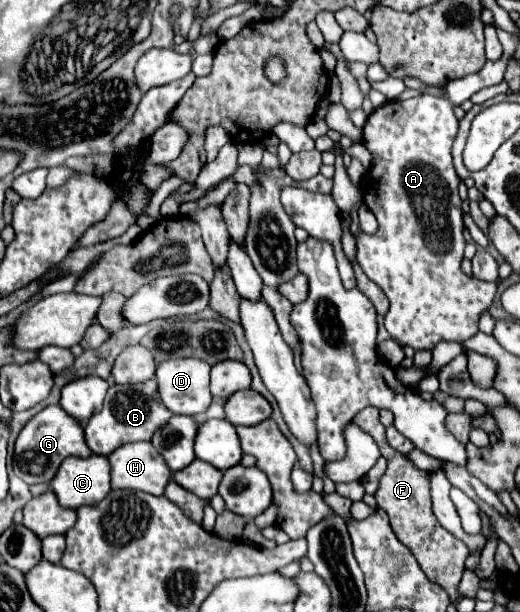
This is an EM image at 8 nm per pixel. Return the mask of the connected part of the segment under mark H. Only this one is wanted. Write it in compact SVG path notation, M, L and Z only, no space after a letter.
M133 442L117 448L107 456L111 464L111 488L143 490L161 496L171 478L171 470L163 456L149 442Z

